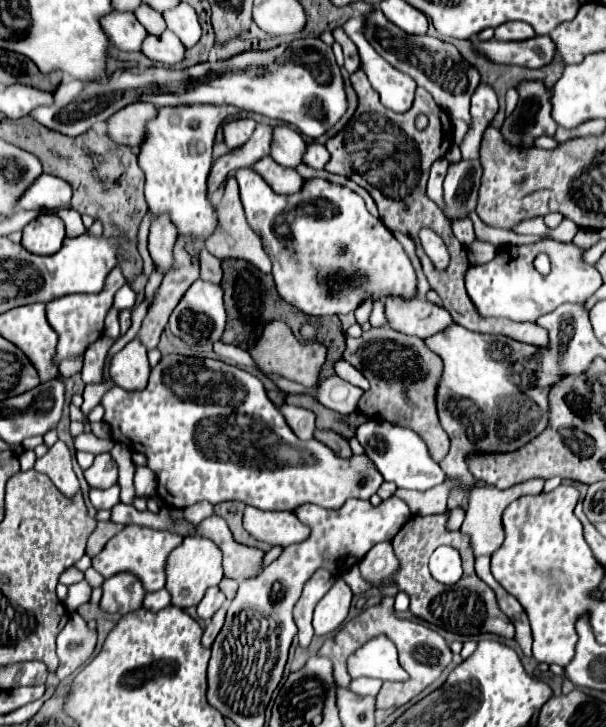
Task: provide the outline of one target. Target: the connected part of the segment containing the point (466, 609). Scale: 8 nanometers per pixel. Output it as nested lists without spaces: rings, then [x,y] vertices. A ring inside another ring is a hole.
[[[411,516],[407,524],[401,528],[401,532],[391,540],[395,556],[399,558],[401,566],[395,572],[397,586],[409,594],[411,598],[411,614],[427,620],[429,624],[435,624],[437,628],[455,632],[455,634],[497,634],[503,638],[513,638],[515,628],[509,622],[509,618],[499,610],[495,592],[475,574],[473,570],[473,548],[471,540],[463,532],[447,532],[445,530],[445,516]],[[439,544],[447,544],[459,550],[463,560],[463,576],[457,584],[447,586],[437,582],[429,574],[429,556],[431,550],[435,550]]]

